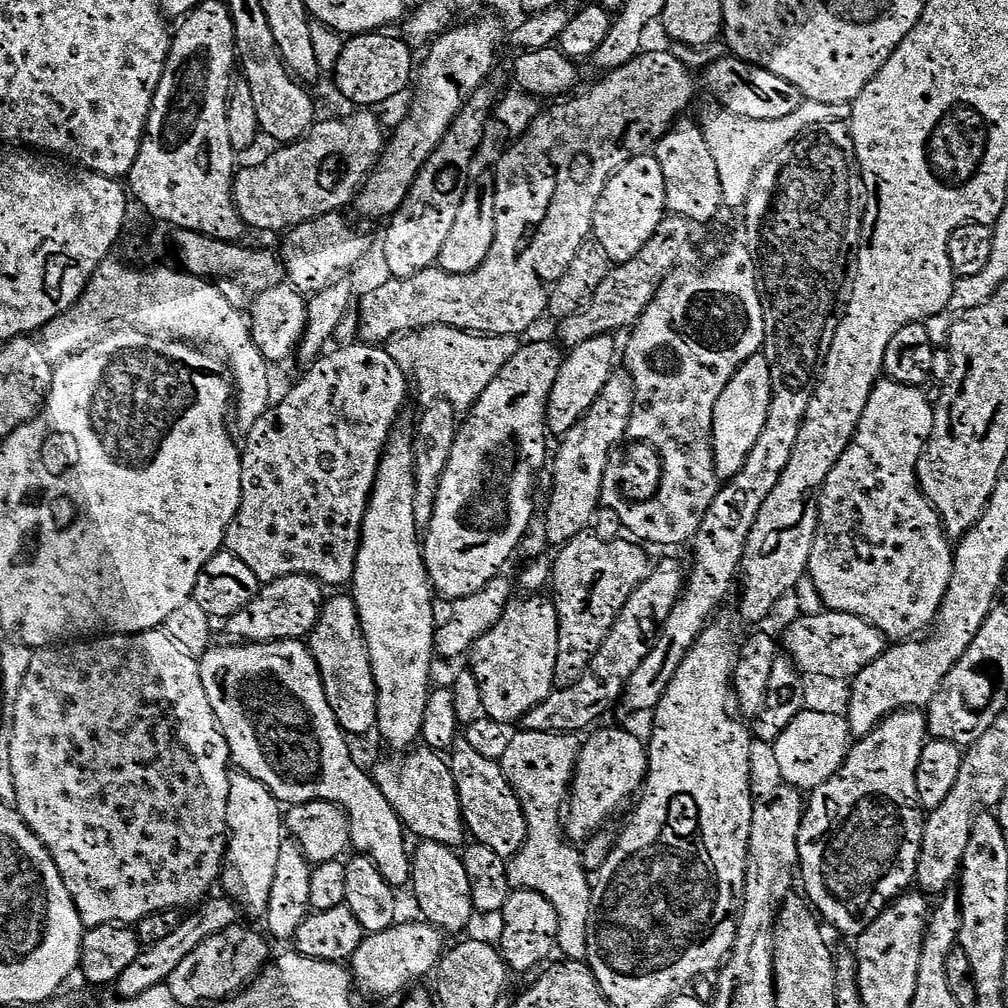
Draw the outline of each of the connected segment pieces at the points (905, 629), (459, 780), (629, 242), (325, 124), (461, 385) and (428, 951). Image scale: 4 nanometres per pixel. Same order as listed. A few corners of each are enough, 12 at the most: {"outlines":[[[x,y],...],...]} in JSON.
{"outlines":[[[887,378],[830,470],[806,573],[892,642],[953,541],[916,473],[927,391]],[[450,752],[469,837],[511,861],[526,814],[499,760]],[[652,154],[615,172],[592,223],[613,265],[630,262],[667,212]],[[375,111],[321,119],[237,171],[249,229],[355,201],[384,153]],[[423,328],[391,341],[420,391],[471,409],[518,354],[514,336]],[[435,924],[365,935],[350,961],[359,991],[388,1000],[431,977],[446,951]]]}

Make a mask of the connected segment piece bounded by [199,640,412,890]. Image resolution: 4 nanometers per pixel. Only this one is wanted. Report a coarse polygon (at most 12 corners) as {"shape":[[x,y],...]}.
{"shape":[[307,643],[199,661],[231,763],[281,805],[348,815],[407,889],[404,823],[356,765]]}

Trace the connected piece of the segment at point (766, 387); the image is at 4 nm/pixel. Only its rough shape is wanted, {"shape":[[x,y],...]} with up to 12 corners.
{"shape":[[757,354],[714,406],[716,474],[729,482],[762,438],[772,364]]}

